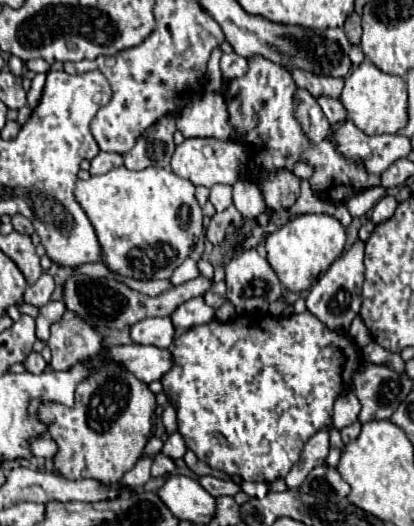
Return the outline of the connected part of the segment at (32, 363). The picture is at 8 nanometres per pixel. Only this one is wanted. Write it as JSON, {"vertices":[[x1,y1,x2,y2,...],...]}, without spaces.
{"vertices":[[31,353,31,355,25,359,25,367,27,367,31,373,41,373,43,367,45,367,45,361,43,361,41,353]]}

